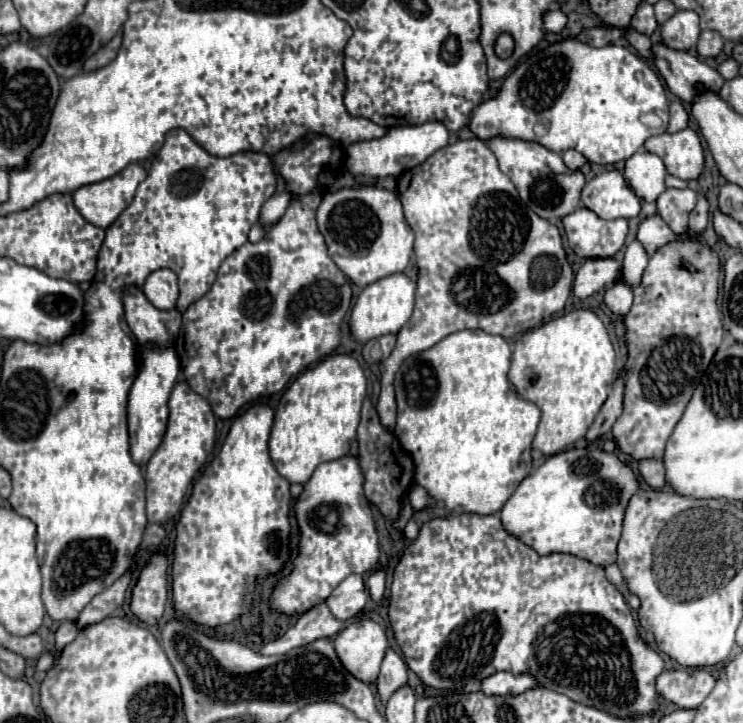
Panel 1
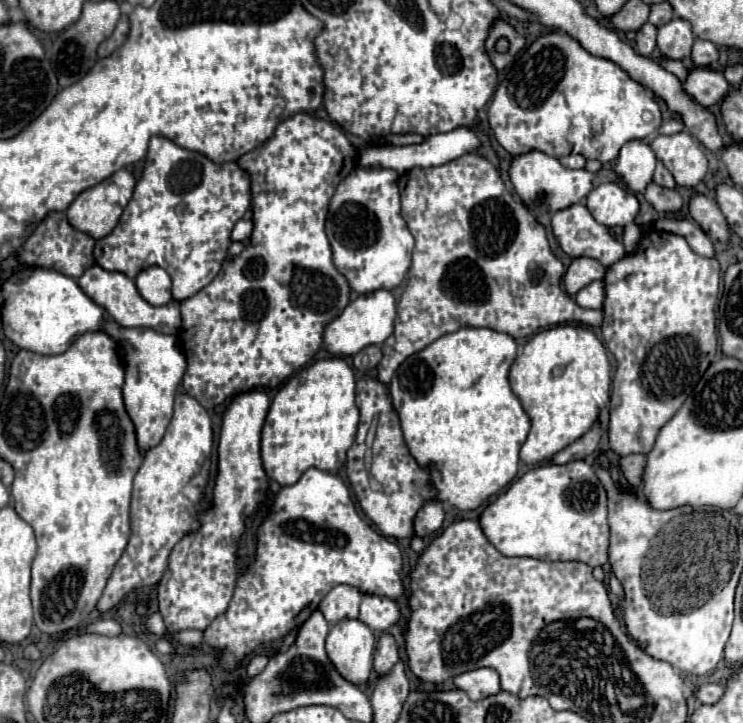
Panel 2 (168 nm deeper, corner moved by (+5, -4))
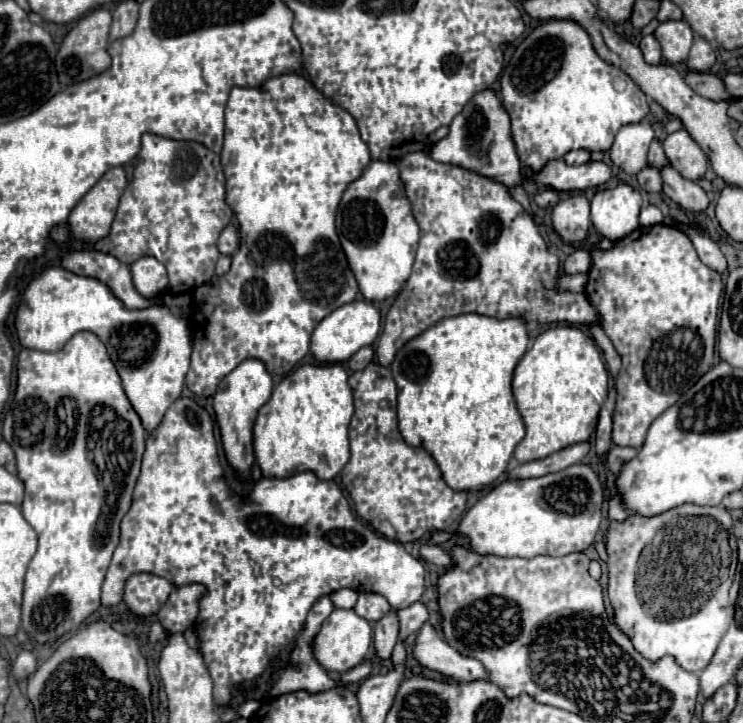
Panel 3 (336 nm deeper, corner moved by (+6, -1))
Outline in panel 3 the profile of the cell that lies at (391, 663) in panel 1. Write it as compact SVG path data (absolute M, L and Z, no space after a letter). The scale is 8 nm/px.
M389 613L389 615L385 615L383 619L377 621L373 643L375 643L375 651L377 651L377 655L381 659L391 657L397 635L399 635L399 621L397 621L397 617L393 613Z

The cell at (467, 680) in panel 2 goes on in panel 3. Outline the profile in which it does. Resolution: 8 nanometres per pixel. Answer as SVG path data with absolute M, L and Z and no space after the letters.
M425 623L421 627L421 633L417 637L415 649L413 649L417 661L433 671L439 671L441 675L459 681L459 683L471 683L477 679L487 679L489 673L485 671L483 663L465 657L459 651L453 651L431 627L431 623Z

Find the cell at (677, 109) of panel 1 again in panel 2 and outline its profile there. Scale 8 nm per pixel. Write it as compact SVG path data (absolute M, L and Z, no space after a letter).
M672 118L672 120L664 122L664 124L658 128L658 134L676 134L676 132L682 132L682 130L684 130L684 124L682 124L682 120L676 120L676 118Z

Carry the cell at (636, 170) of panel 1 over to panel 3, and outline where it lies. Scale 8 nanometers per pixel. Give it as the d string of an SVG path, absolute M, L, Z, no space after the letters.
M647 121L621 127L609 151L613 165L617 165L627 175L637 175L647 167L647 149L653 137L653 129Z

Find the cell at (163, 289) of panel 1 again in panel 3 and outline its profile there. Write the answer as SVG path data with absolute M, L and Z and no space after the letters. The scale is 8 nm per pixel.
M141 257L139 261L135 261L131 265L131 275L135 289L147 299L159 297L167 291L169 281L167 281L165 265L153 257Z

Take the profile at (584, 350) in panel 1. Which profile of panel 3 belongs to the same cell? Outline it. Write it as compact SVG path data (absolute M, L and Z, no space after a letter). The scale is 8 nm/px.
M565 325L547 329L541 335L537 335L533 347L525 351L513 373L513 395L527 429L527 435L515 447L515 459L519 463L545 459L547 455L563 447L587 441L597 427L597 415L603 401L607 399L607 389L609 389L609 371L605 367L603 355L595 345L595 341L585 331L581 331L579 327Z

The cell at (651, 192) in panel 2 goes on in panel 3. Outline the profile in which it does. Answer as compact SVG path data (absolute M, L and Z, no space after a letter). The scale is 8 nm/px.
M645 167L643 171L639 171L637 175L639 187L647 193L663 193L663 181L661 181L661 173L653 167Z

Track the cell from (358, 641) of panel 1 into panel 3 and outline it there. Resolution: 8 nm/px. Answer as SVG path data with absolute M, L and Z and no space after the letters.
M335 609L329 619L321 625L321 631L317 633L317 639L313 643L317 661L329 671L329 673L347 673L353 667L357 667L371 645L371 625L359 617L353 609Z

